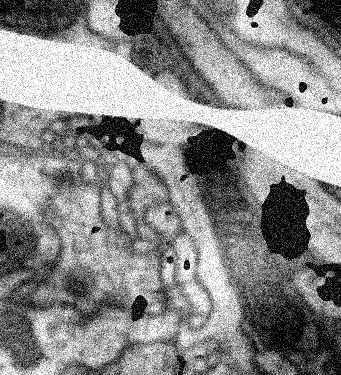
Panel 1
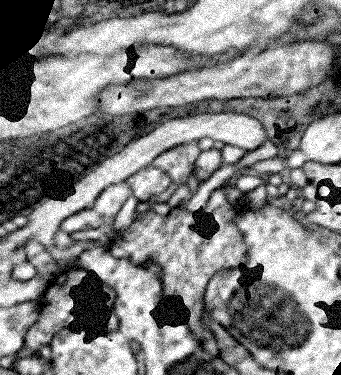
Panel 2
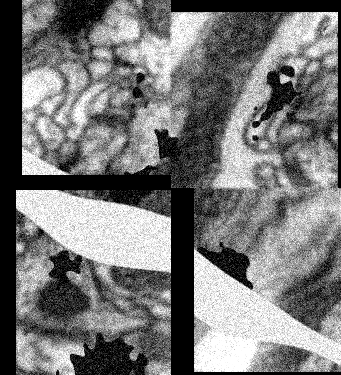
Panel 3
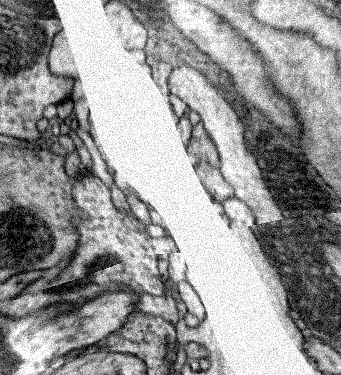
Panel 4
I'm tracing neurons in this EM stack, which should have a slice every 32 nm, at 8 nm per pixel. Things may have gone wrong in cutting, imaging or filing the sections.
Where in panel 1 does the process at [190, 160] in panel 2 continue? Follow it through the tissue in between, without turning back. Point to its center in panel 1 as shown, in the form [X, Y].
[145, 190]

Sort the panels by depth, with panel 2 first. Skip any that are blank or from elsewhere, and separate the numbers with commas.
2, 1, 4, 3

